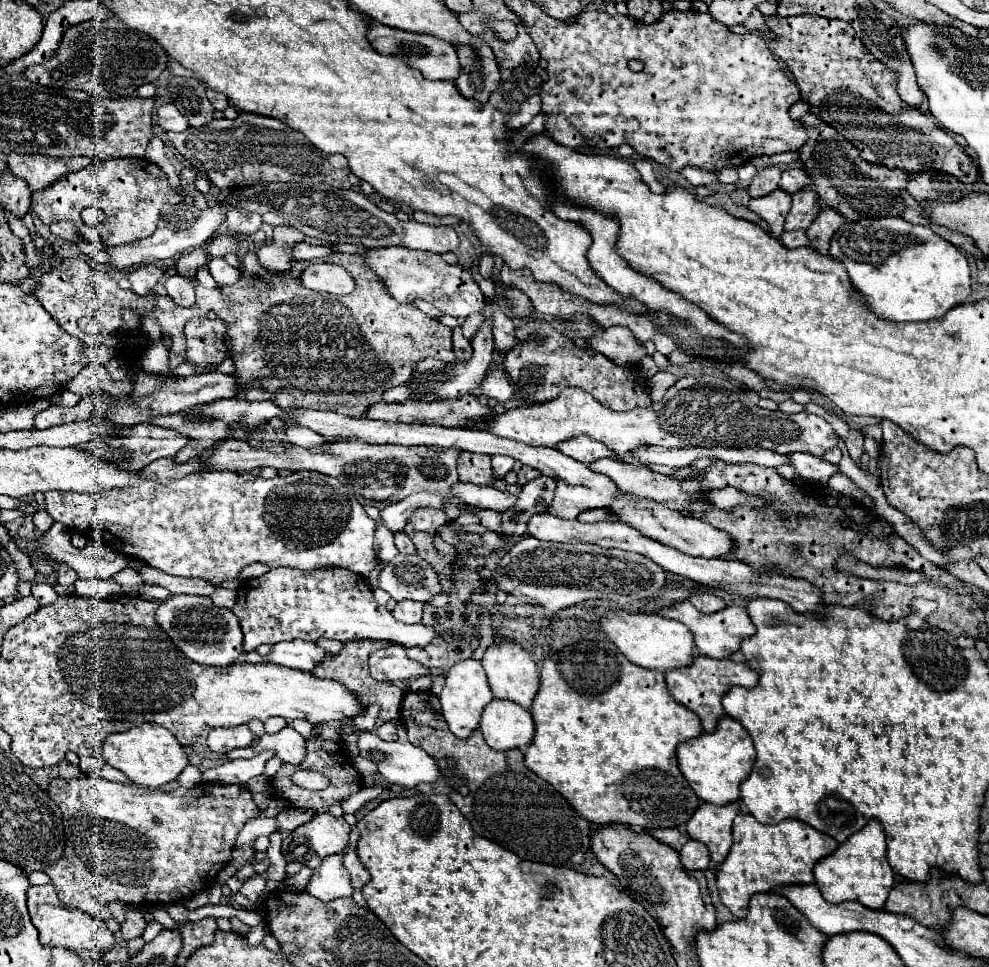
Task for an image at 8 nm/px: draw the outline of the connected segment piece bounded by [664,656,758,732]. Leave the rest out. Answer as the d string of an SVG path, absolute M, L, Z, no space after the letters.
M694 656L692 664L688 664L684 668L668 670L668 672L664 672L664 678L666 678L666 686L672 694L672 698L676 698L680 704L684 704L686 708L690 708L692 712L696 712L700 716L704 732L712 732L712 728L716 728L718 718L724 716L724 708L722 708L720 700L728 692L730 686L752 688L758 684L758 674L748 664L736 664L728 658L714 660L708 656Z

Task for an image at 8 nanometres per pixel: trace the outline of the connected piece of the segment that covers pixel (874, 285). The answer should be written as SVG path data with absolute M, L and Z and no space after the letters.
M864 218L842 224L830 242L830 256L838 258L876 316L892 322L928 322L942 318L970 294L970 266L966 256L930 226L912 226L896 218Z

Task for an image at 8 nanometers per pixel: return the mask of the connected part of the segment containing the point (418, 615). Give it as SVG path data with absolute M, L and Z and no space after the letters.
M402 600L392 610L392 616L404 624L418 624L422 620L422 608L424 604L416 600Z

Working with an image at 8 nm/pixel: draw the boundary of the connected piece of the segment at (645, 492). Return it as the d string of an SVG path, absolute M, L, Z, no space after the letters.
M612 458L612 460L596 460L596 462L588 464L588 466L590 466L594 472L600 472L600 474L608 476L622 492L636 494L636 496L642 496L642 498L650 498L650 500L656 500L656 502L664 502L664 504L668 504L668 506L674 508L674 510L682 510L684 502L686 502L692 494L698 494L698 492L700 492L700 482L698 482L698 480L676 480L676 478L670 478L670 476L654 474L654 472L650 472L648 468L640 468L640 466L622 462L622 460L618 460L618 458Z

